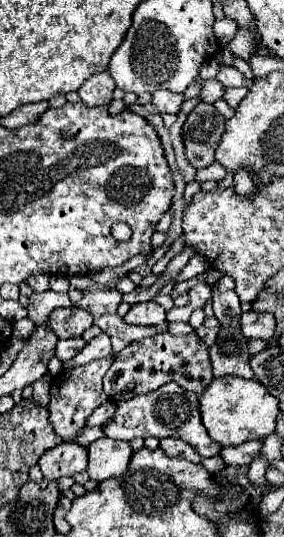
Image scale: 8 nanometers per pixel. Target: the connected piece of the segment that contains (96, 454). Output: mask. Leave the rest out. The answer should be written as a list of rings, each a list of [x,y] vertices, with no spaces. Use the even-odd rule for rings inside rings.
[[[110,437],[96,439],[88,445],[88,475],[94,481],[122,477],[130,465],[134,451],[128,441]]]

